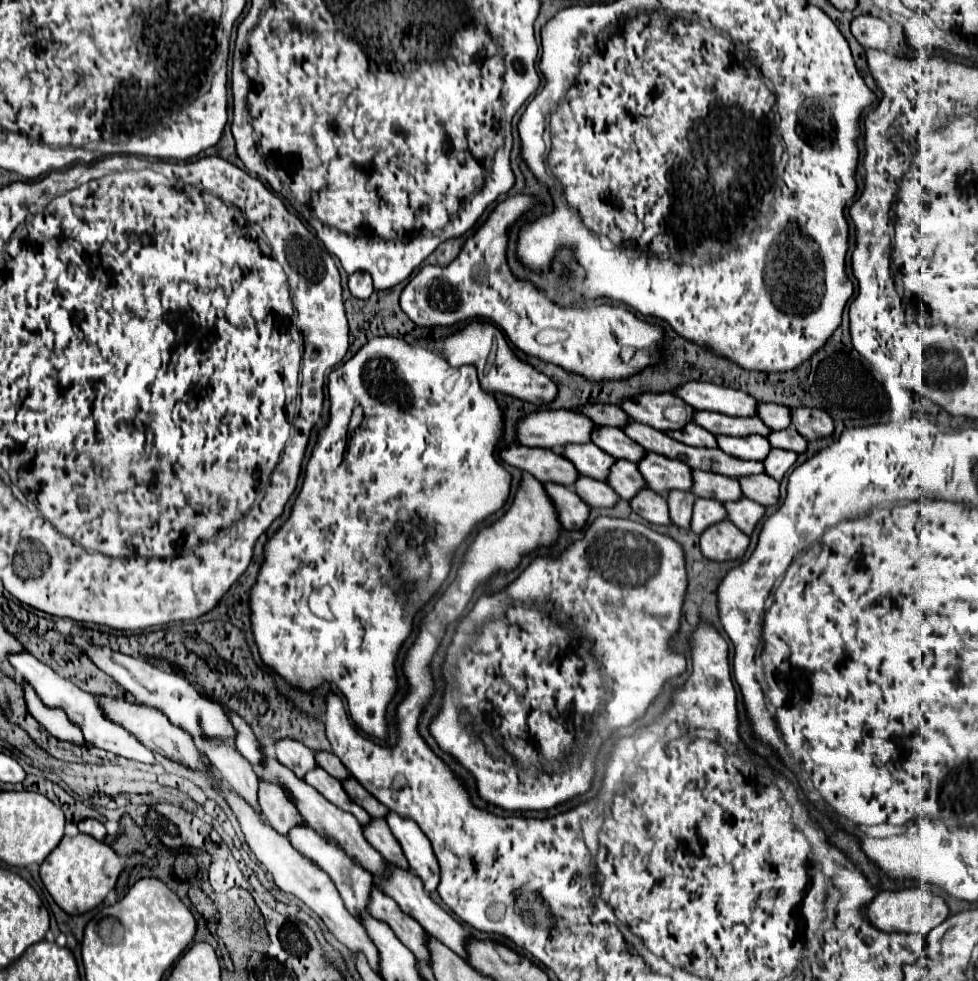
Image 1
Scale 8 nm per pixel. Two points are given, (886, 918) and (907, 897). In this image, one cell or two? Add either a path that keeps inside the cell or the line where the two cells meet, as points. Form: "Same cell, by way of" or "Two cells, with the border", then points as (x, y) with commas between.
Same cell, by way of (898, 919)

